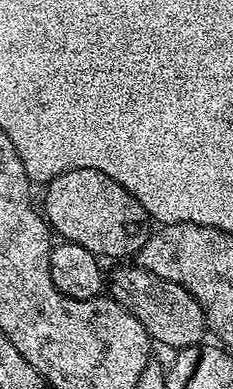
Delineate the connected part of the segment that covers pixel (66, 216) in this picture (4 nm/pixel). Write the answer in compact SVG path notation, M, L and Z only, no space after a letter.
M69 170L53 178L44 192L47 193L43 196L43 204L41 200L41 212L48 225L58 235L60 232L66 243L85 246L94 256L134 257L151 237L153 221L145 206L141 206L125 186L113 182L109 174L101 174L101 170Z

